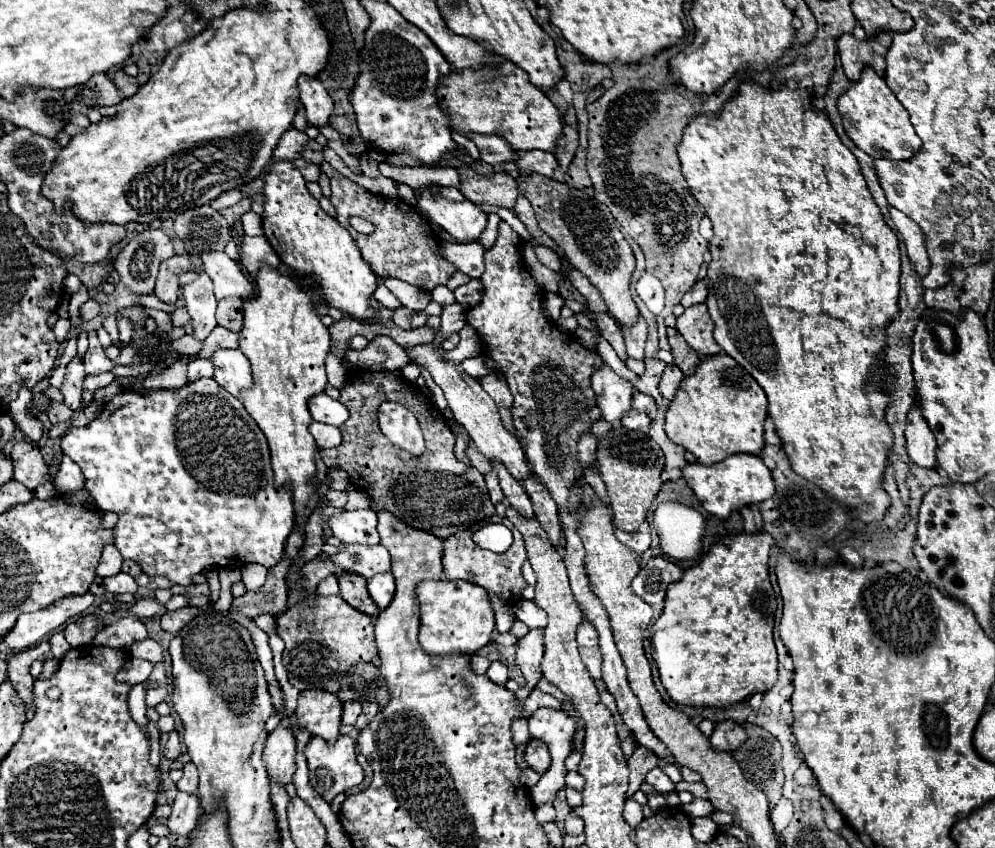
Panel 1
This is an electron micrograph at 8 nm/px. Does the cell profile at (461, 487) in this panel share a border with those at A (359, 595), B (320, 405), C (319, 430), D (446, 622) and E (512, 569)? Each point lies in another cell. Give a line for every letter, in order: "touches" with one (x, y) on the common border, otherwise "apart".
A: apart
B: touches (347, 411)
C: touches (336, 445)
D: apart
E: touches (461, 530)

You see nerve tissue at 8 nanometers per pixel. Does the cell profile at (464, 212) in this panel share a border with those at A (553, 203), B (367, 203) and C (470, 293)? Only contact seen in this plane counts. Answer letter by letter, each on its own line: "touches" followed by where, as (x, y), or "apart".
A: apart
B: touches (424, 217)
C: apart

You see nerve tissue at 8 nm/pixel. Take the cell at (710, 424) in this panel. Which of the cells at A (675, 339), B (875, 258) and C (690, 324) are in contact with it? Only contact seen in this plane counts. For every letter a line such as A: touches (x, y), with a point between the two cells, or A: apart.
A: touches (695, 368)
B: touches (752, 376)
C: touches (712, 355)

